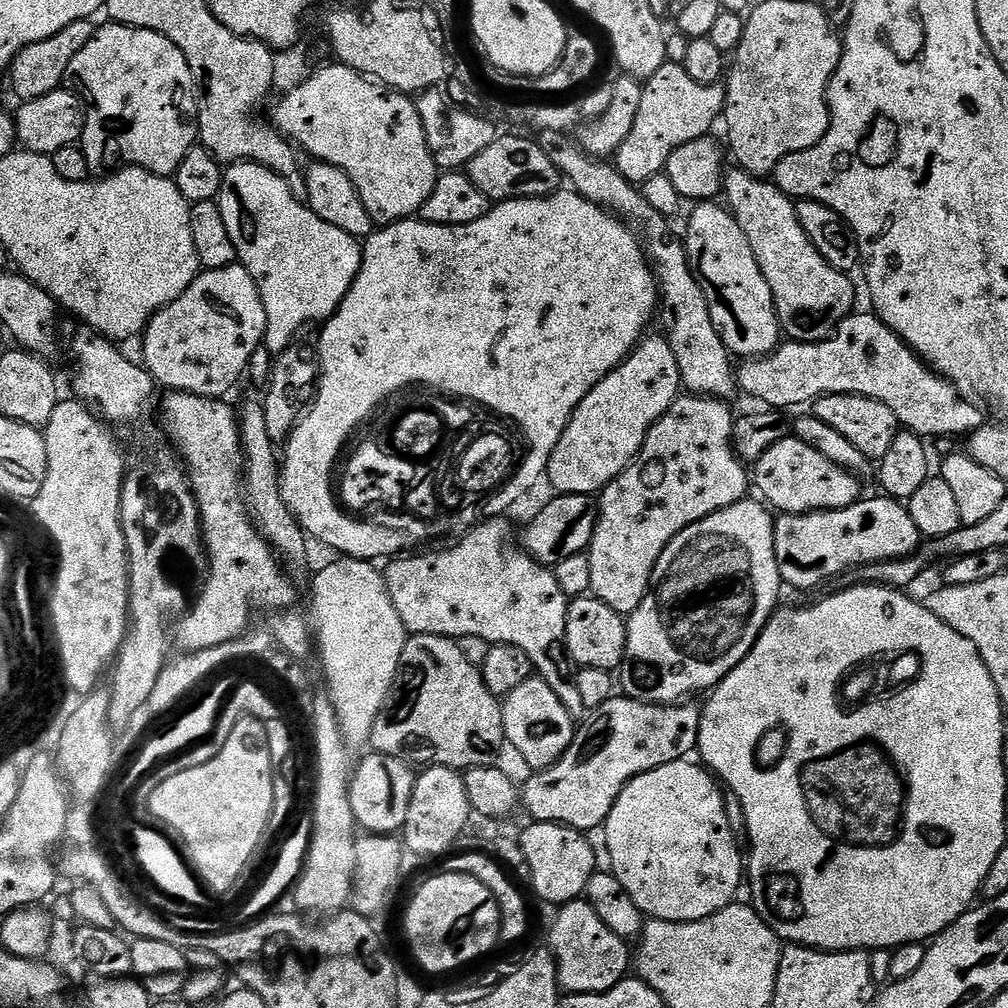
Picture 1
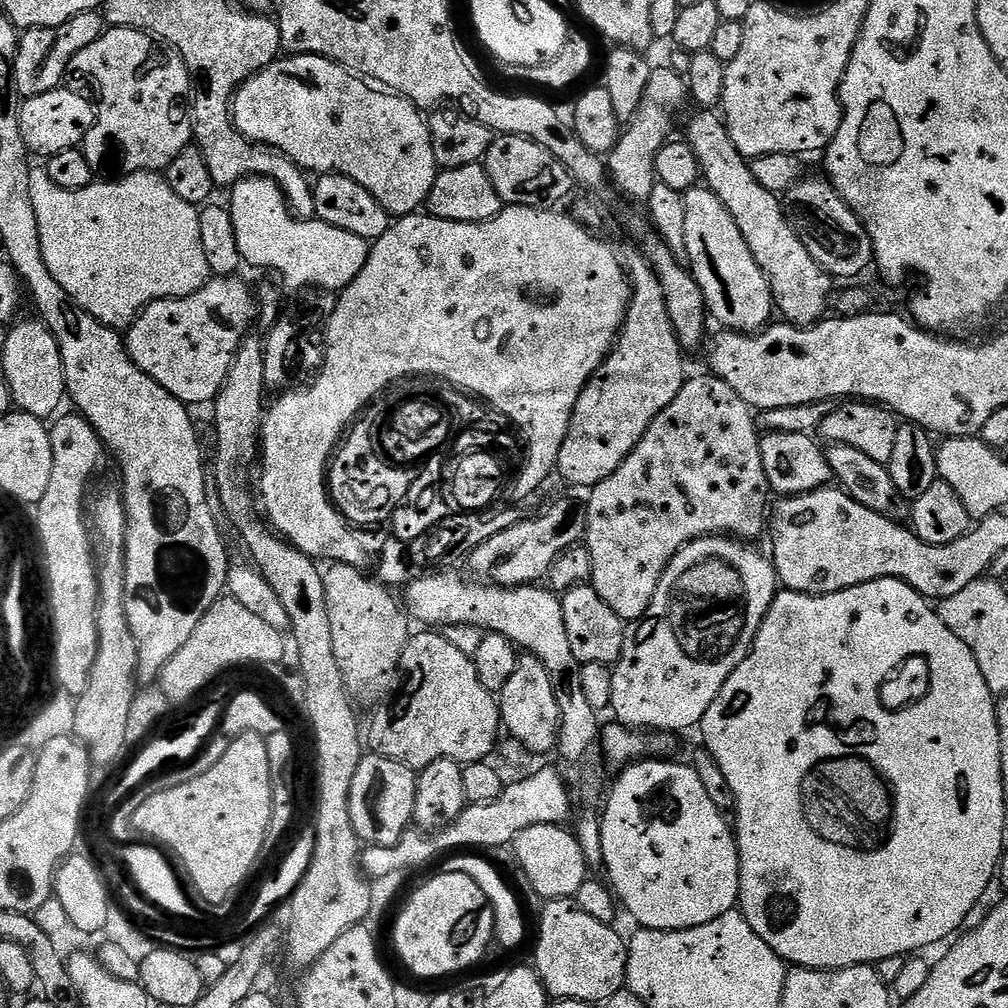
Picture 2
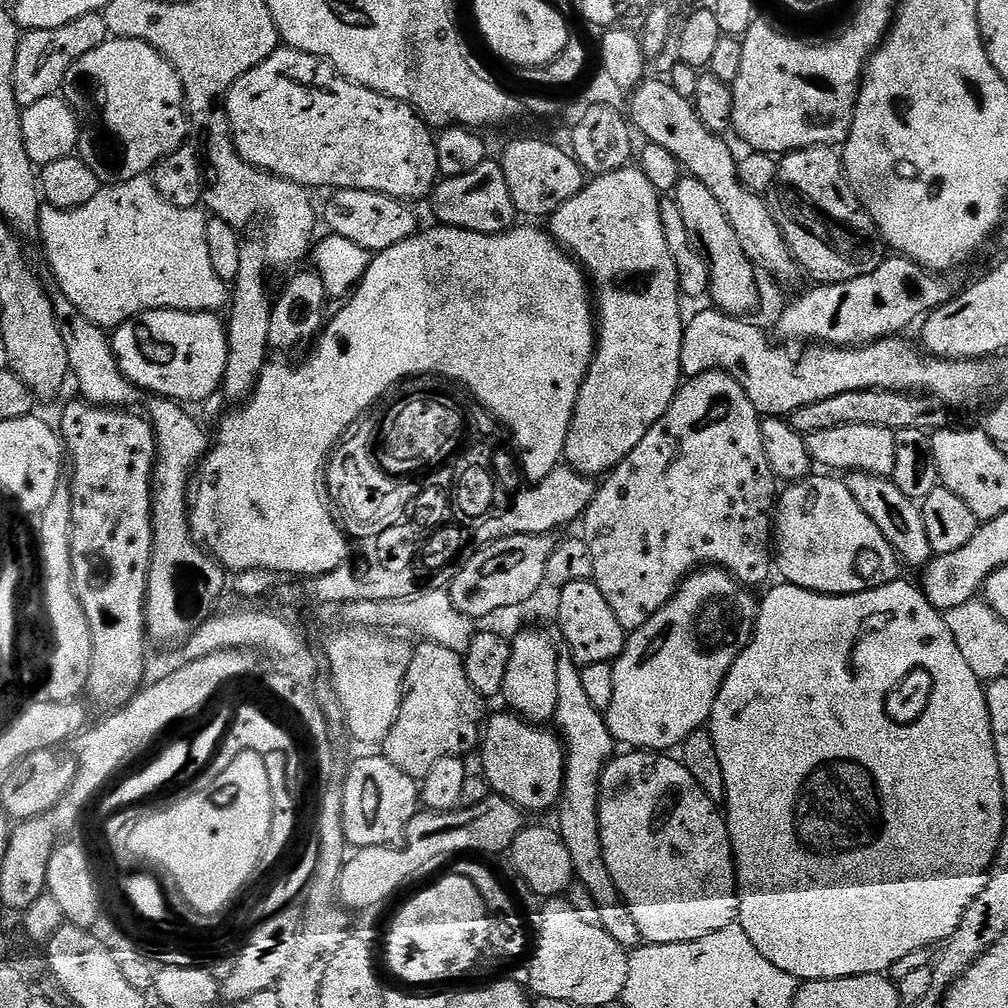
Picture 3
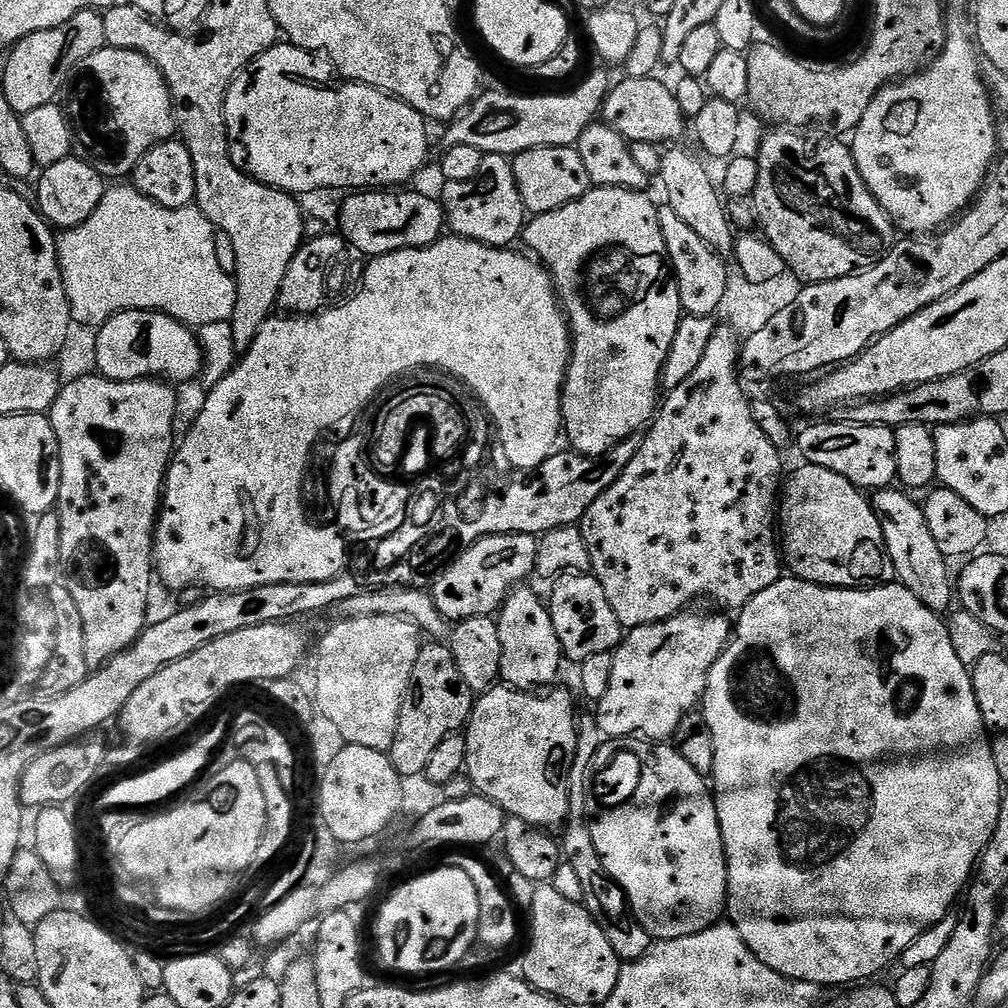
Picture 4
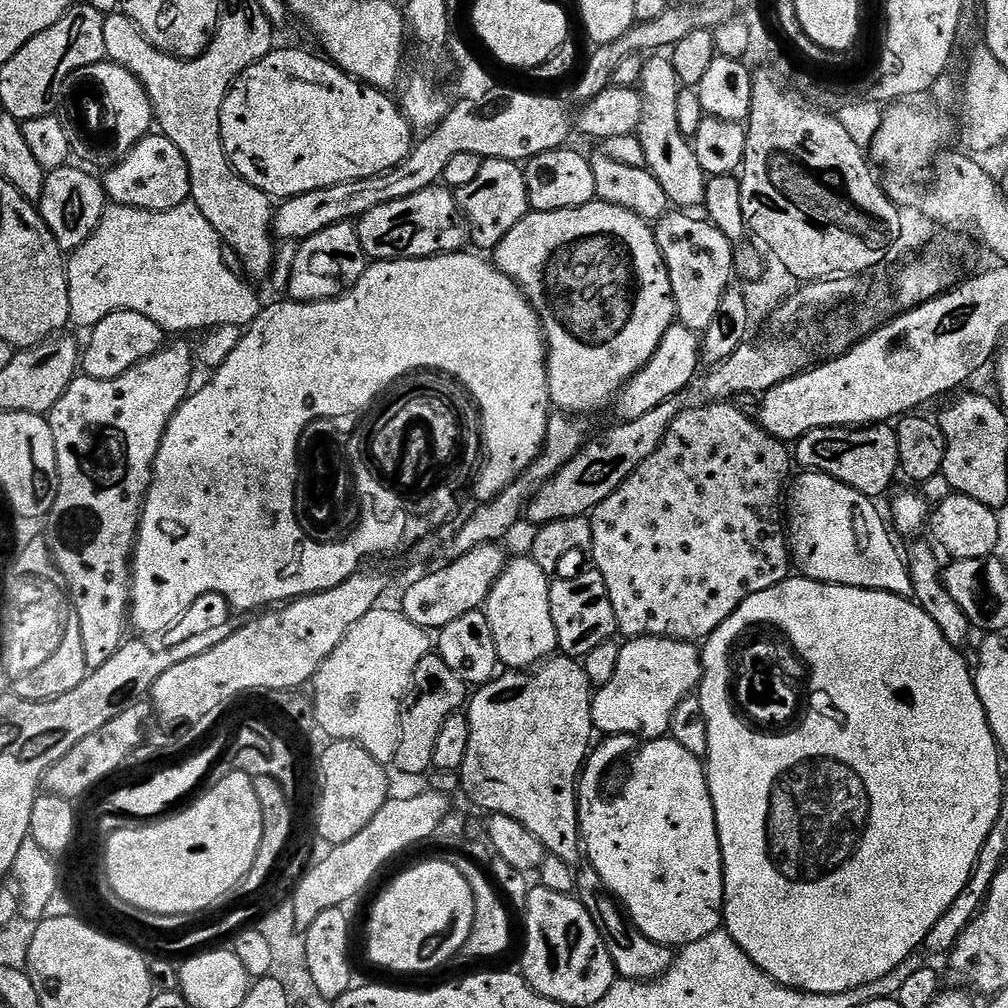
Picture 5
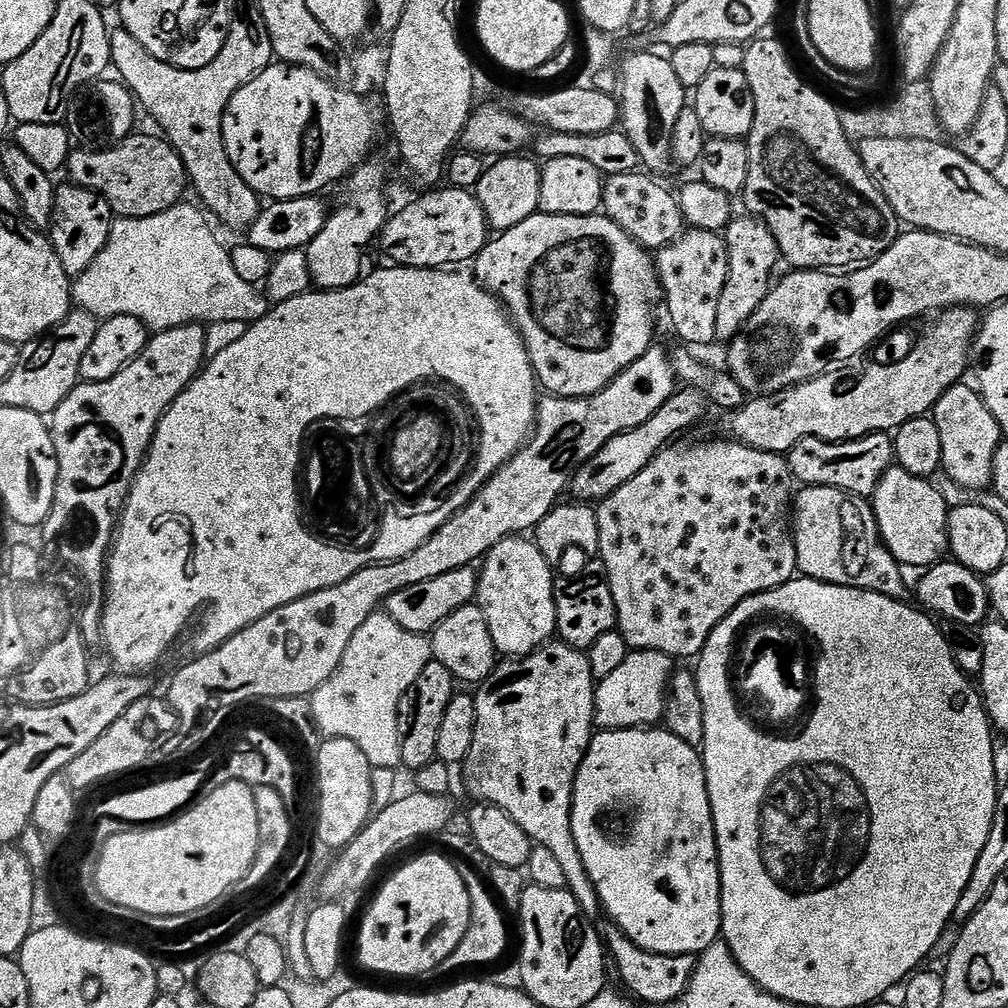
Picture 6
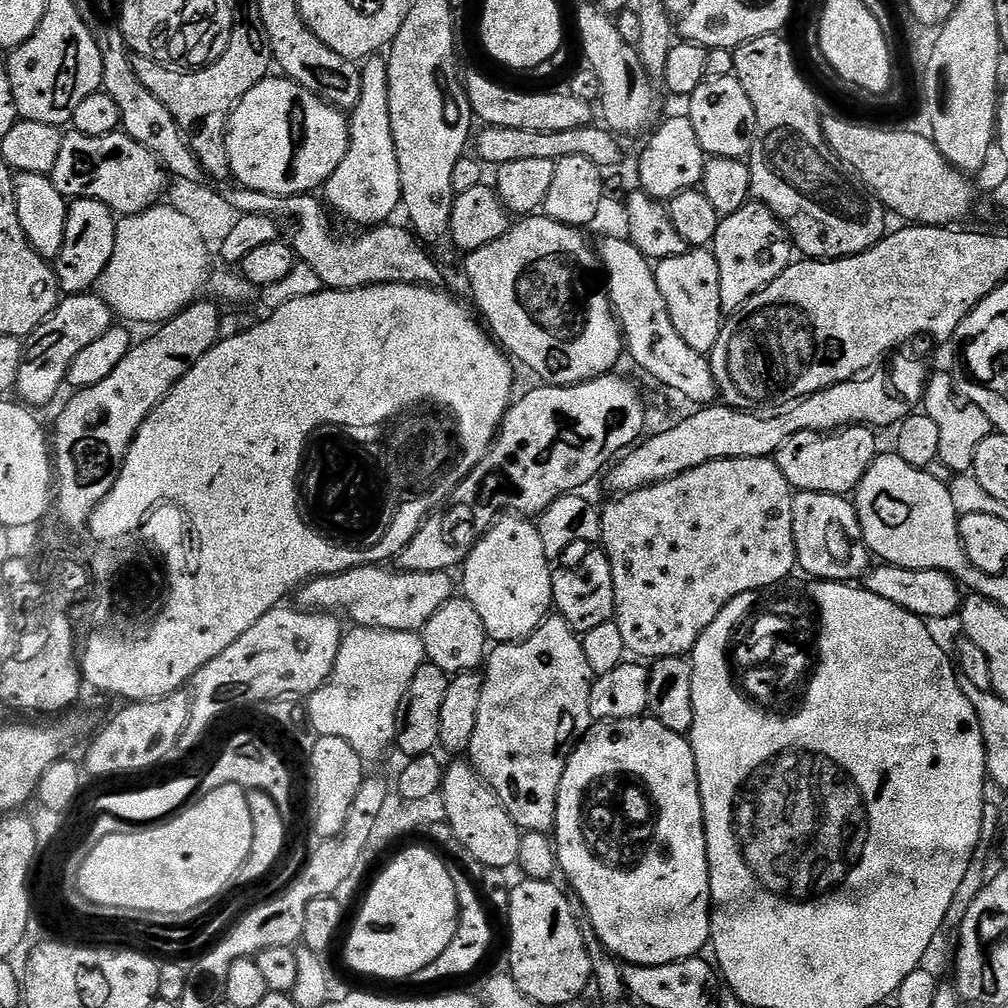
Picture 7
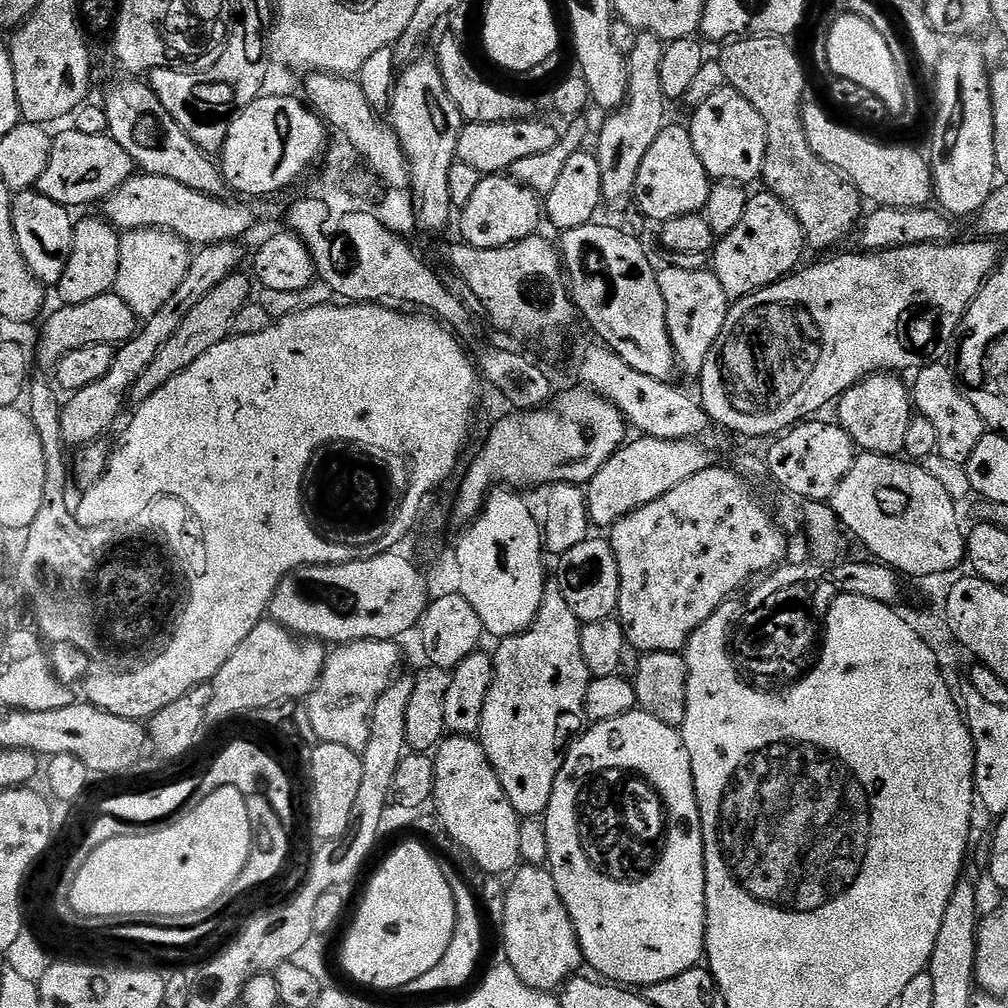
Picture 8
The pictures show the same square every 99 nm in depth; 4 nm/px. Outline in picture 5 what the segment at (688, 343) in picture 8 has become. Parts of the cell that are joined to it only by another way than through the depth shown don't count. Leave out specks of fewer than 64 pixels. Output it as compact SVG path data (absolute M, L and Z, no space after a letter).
M669 210L654 224L658 250L666 262L670 274L672 297L676 303L676 320L691 332L702 334L714 322L718 306L729 290L732 280L732 267L736 256L732 253L734 242L718 230L711 220L689 214L684 210Z

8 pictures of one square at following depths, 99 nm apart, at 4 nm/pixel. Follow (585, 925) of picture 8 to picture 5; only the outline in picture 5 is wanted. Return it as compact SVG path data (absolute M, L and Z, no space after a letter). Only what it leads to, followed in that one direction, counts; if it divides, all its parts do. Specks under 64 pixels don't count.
M610 736L601 739L595 745L594 750L589 751L588 759L584 762L583 771L580 773L578 781L578 803L576 805L576 813L580 819L580 839L588 842L591 836L596 836L596 840L600 844L616 843L620 848L596 848L592 852L592 860L590 867L596 871L598 878L602 878L602 882L608 887L609 892L620 901L621 905L626 909L629 920L635 924L636 929L642 934L646 934L646 938L650 938L659 944L669 946L685 946L690 943L698 942L699 939L706 935L714 934L722 928L724 919L724 863L722 862L722 850L715 843L708 844L704 848L704 840L700 836L709 836L712 842L718 841L718 826L716 825L716 815L714 814L714 802L710 798L710 786L708 785L708 774L705 765L702 763L701 757L690 754L690 750L685 750L683 746L678 746L678 742L671 738L661 738L658 740L650 740L641 743L640 749L636 752L636 757L632 760L632 765L628 768L628 777L624 780L624 789L611 800L604 793L604 788L600 784L596 784L596 776L604 776L608 772L611 764L616 764L634 744L633 737L630 736Z

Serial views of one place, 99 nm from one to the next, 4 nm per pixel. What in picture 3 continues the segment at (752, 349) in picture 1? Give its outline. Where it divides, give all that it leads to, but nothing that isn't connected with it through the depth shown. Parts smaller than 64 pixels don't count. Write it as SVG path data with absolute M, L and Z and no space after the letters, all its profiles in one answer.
M691 178L681 179L674 189L674 199L682 214L682 222L686 222L686 230L704 257L710 270L711 303L719 311L729 314L748 314L760 296L760 288L756 285L757 269L752 259L742 250L742 242L738 242L738 234L734 234L734 226L730 226L730 218L722 206L718 206L718 198L702 186L702 182Z

